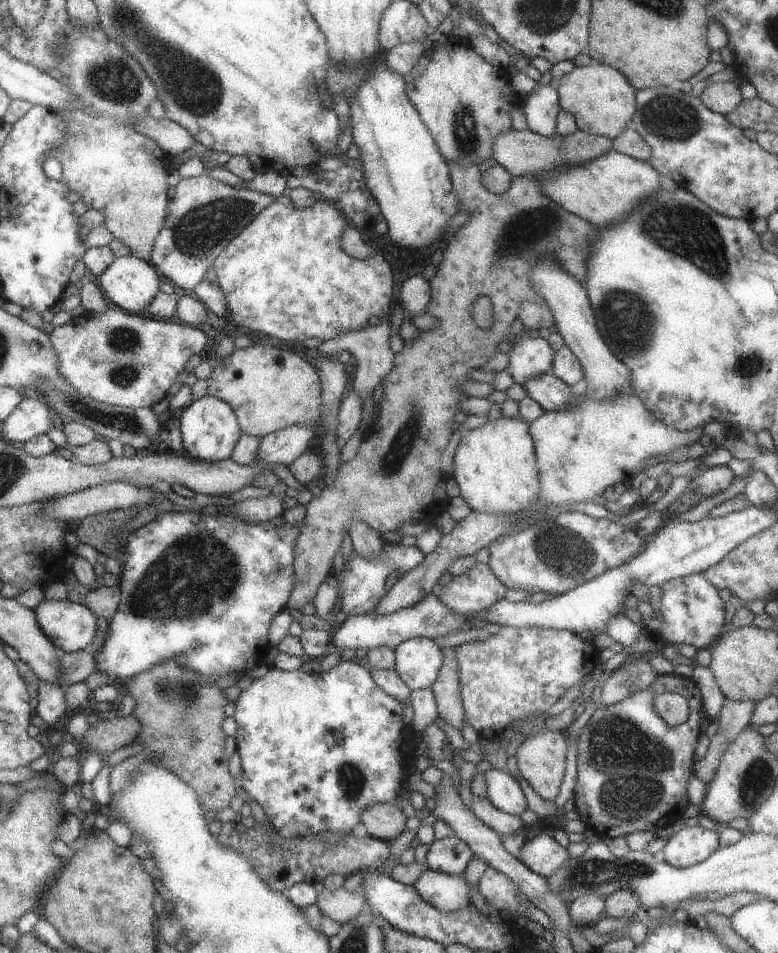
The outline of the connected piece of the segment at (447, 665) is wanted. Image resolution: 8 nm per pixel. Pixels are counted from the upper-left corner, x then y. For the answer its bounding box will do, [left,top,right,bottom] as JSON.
[430,647,464,730]

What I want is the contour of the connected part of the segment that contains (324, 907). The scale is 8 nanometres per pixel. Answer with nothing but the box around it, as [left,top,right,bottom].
[314,884,364,924]

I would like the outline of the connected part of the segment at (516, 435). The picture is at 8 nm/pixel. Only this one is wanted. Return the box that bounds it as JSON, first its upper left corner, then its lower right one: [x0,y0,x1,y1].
[453,417,538,515]

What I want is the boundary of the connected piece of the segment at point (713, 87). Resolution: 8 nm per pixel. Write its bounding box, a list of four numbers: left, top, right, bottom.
[697,81,742,115]

